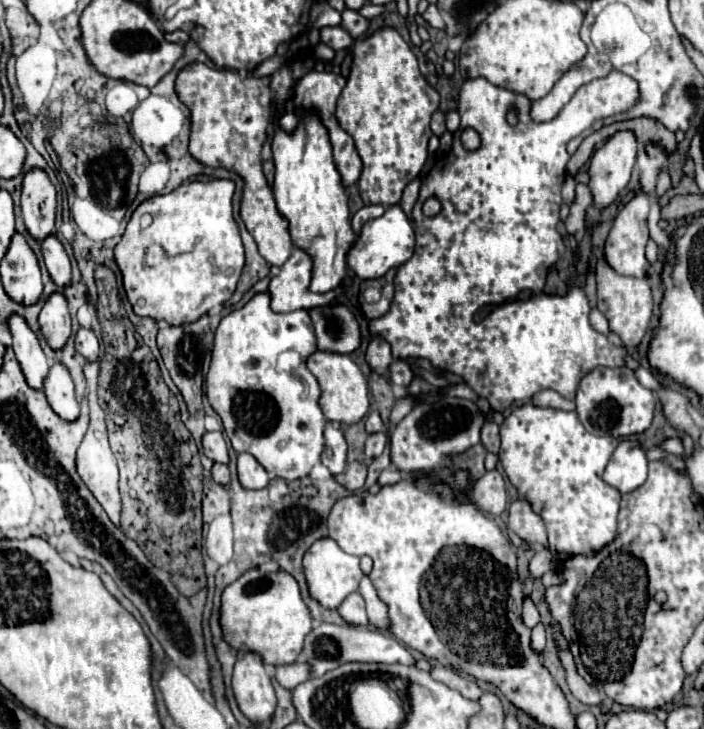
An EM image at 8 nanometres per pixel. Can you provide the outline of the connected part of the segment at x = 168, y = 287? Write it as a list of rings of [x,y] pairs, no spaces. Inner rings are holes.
[[[209,179],[209,181],[187,181],[167,195],[155,195],[143,201],[127,229],[115,247],[115,261],[123,275],[123,285],[133,311],[141,317],[165,319],[171,325],[183,325],[197,321],[211,307],[221,305],[235,293],[237,281],[245,265],[245,249],[239,227],[233,217],[233,191],[231,179]]]

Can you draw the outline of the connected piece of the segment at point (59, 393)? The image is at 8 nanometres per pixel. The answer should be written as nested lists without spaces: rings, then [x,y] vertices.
[[[55,363],[49,369],[49,375],[43,383],[45,395],[53,407],[53,411],[63,419],[77,419],[79,417],[79,403],[75,399],[73,379],[69,369],[63,363]]]

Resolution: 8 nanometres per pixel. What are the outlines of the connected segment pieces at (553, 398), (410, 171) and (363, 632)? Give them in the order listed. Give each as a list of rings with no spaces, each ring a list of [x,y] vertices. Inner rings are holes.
[[[547,389],[547,391],[539,391],[533,395],[533,405],[537,407],[553,407],[553,409],[561,409],[561,411],[573,411],[575,403],[569,399],[563,399],[559,393]]]
[[[379,29],[371,37],[359,39],[353,47],[353,67],[347,87],[339,97],[339,125],[355,139],[355,147],[363,159],[359,193],[365,205],[391,207],[401,201],[403,189],[419,175],[427,161],[427,143],[433,137],[429,129],[431,115],[439,109],[439,93],[425,81],[419,71],[417,57],[395,29]]]
[[[319,623],[317,627],[313,627],[313,631],[305,639],[303,659],[307,663],[311,663],[315,675],[333,671],[335,667],[349,663],[349,661],[415,665],[415,657],[411,655],[411,651],[403,643],[399,643],[391,633],[371,631],[369,627],[341,627],[341,625],[333,625],[333,623]]]

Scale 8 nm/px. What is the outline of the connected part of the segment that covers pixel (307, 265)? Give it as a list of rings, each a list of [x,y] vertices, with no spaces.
[[[295,249],[291,259],[281,267],[281,273],[271,279],[269,293],[271,293],[271,309],[279,313],[295,311],[295,309],[311,309],[317,305],[331,303],[341,291],[343,285],[331,289],[327,293],[313,293],[309,289],[313,277],[313,257],[303,251]]]

